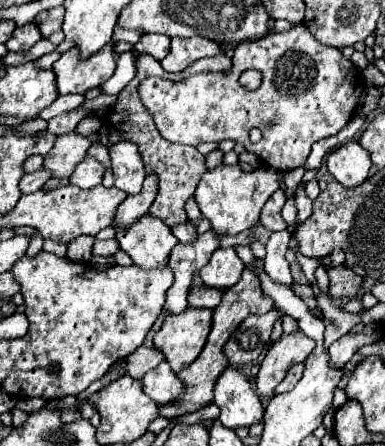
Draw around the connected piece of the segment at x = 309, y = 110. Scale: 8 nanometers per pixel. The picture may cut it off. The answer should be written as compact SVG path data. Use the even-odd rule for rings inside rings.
M303 23L291 27L289 31L269 33L255 41L243 41L235 47L235 61L231 71L219 73L197 73L181 81L167 81L161 77L147 77L139 85L139 99L151 113L157 131L173 143L183 145L199 145L205 141L237 141L247 151L253 151L265 165L275 167L279 171L291 171L303 165L309 157L311 145L319 139L337 135L341 127L351 119L357 99L365 89L365 82L360 80L357 67L343 57L339 49L327 49L319 45L315 37L307 31ZM245 69L257 69L263 73L263 83L255 91L247 91L237 83L237 75ZM259 127L263 131L263 139L259 143L249 141L249 129Z

